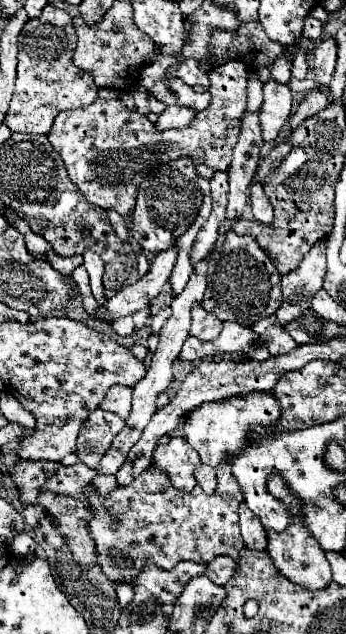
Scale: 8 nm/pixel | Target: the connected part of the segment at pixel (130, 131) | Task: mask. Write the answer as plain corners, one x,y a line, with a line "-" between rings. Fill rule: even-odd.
230,61
226,65
220,65
218,69
212,69
208,73
208,93
212,97
210,105
200,111
184,129
158,133
148,117
130,111
122,103
122,99
96,97
96,101
88,107
58,113
48,133
48,141
60,153
74,185
92,205
106,211
114,209
122,217
130,217
142,175
156,163
190,157
196,165
204,163
212,171
228,169
232,149
240,133
240,119
246,111
248,75
250,69
240,65
240,61

